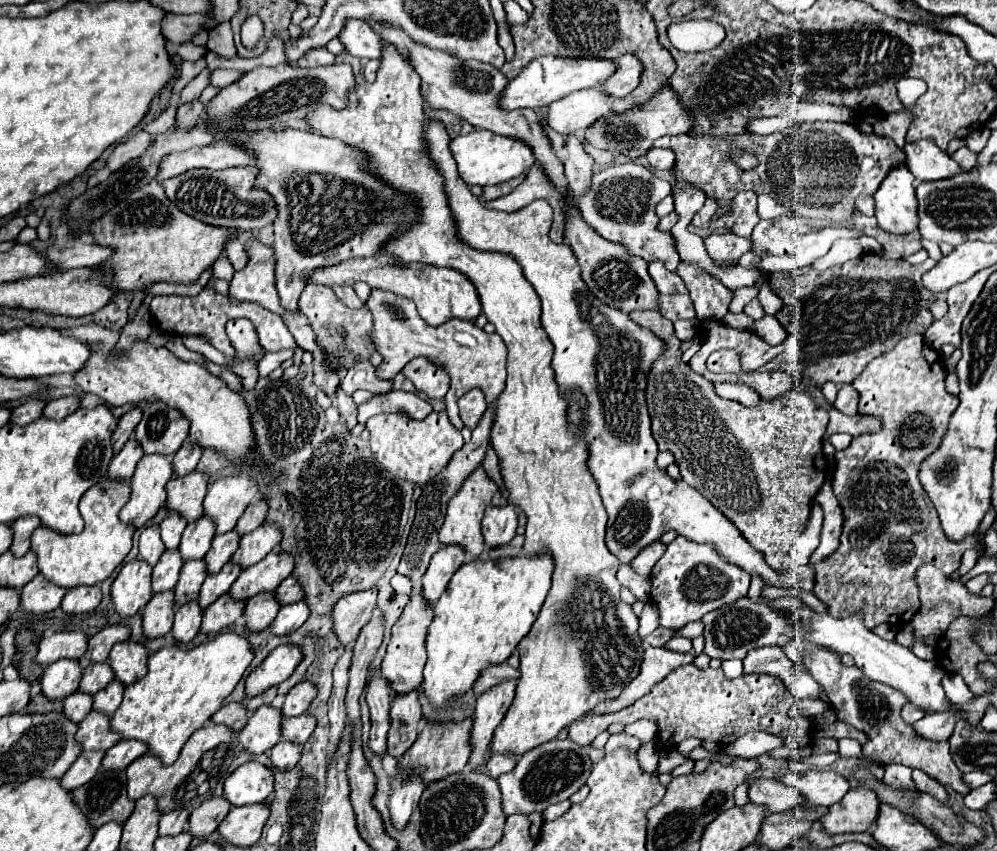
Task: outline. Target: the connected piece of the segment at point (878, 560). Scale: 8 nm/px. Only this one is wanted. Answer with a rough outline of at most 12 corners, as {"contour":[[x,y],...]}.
{"contour":[[922,336],[854,380],[882,432],[836,452],[844,530],[814,594],[867,628],[954,572],[918,480],[958,396]]}

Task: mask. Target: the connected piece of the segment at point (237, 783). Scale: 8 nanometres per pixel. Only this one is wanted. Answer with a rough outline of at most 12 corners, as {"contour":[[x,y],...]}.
{"contour":[[238,766],[224,782],[232,806],[264,802],[274,790],[272,770]]}

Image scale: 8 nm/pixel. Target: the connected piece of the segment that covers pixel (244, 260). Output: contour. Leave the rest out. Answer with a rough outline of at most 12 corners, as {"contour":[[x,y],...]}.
{"contour":[[240,240],[226,246],[226,256],[236,270],[250,260]]}

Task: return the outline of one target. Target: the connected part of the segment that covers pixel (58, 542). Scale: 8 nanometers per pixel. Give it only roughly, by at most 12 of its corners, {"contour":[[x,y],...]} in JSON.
{"contour":[[128,482],[80,500],[80,534],[44,526],[32,552],[44,578],[72,590],[104,582],[132,548],[118,520]]}

